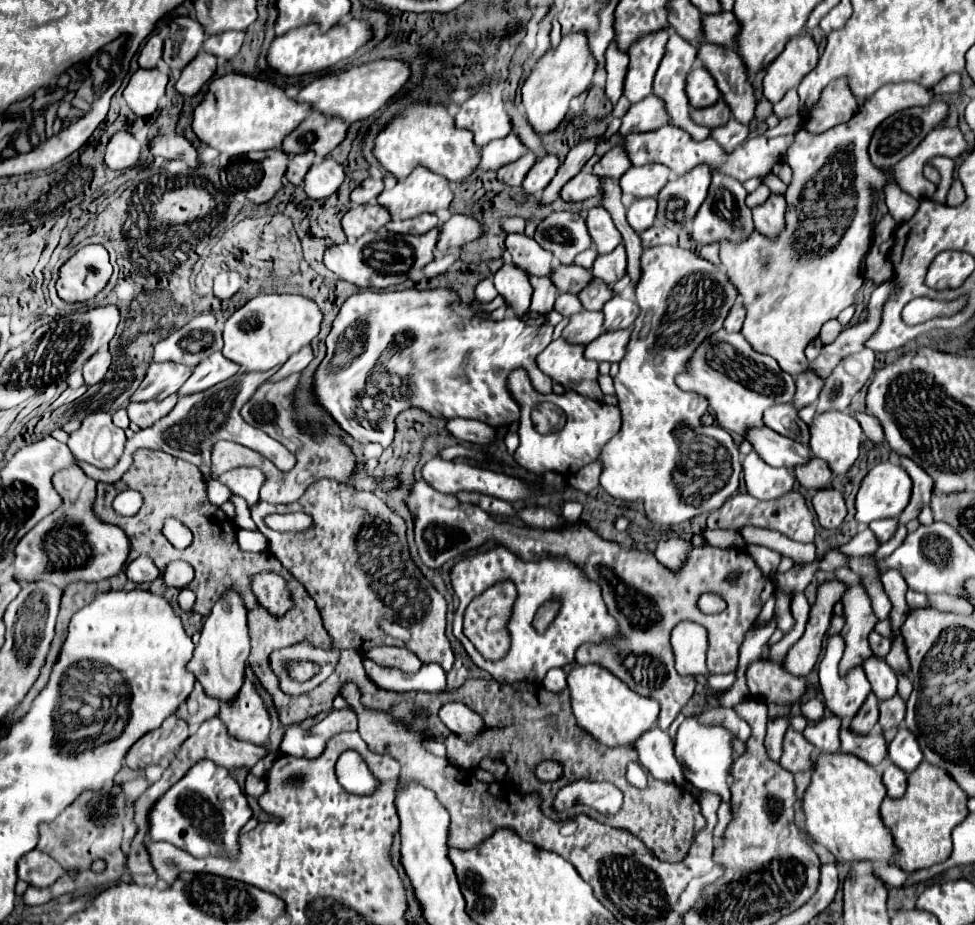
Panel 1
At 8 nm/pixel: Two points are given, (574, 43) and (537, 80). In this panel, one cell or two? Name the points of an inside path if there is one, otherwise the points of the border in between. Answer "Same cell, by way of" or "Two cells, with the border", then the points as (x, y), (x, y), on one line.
Same cell, by way of (555, 62)

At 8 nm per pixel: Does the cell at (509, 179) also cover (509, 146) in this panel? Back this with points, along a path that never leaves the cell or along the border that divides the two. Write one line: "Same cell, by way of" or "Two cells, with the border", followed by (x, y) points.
Two cells, with the border (496, 172), (500, 167), (512, 161), (517, 161), (530, 151)

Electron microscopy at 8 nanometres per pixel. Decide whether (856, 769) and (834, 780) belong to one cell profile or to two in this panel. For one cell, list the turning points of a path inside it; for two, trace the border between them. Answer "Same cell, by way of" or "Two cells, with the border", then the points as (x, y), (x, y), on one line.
Same cell, by way of (845, 769)

